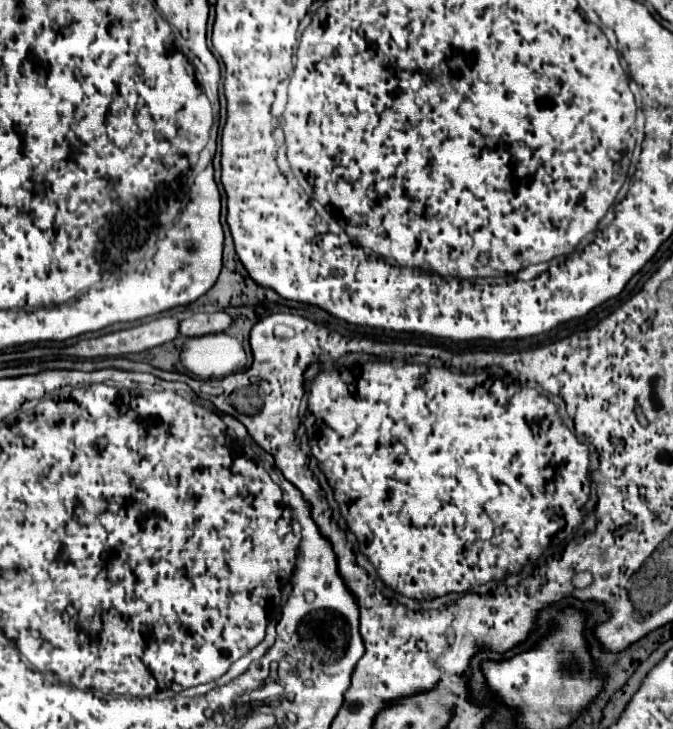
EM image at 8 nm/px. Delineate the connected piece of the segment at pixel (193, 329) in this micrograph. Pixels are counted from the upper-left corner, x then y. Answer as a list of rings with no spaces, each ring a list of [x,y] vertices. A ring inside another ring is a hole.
[[[224,310],[198,312],[198,314],[192,314],[192,318],[182,320],[180,334],[182,336],[218,334],[218,332],[226,332],[232,324],[234,324],[234,318],[228,312],[224,312]]]

